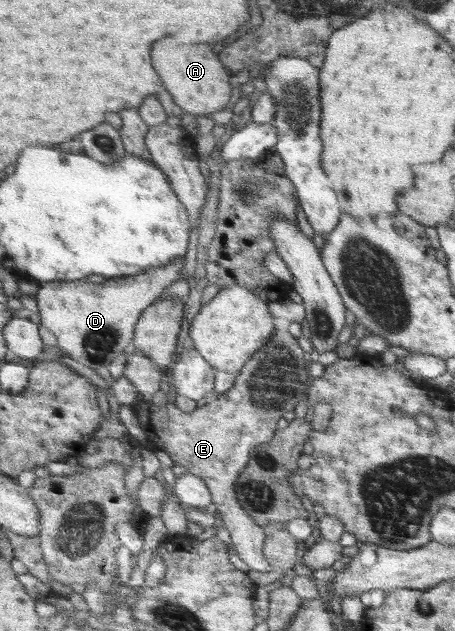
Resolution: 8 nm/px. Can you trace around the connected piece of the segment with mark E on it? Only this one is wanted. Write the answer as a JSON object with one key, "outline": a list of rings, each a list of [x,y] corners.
{"outline":[[[275,330],[271,340],[239,370],[233,388],[214,396],[195,413],[184,412],[173,399],[164,408],[153,404],[148,396],[132,405],[148,440],[165,450],[175,464],[185,466],[210,486],[213,509],[220,512],[239,558],[252,570],[269,572],[272,568],[262,551],[266,540],[263,527],[255,523],[239,503],[236,484],[243,469],[252,462],[253,451],[269,442],[276,433],[277,420],[281,420],[285,412],[293,411],[299,402],[307,400],[311,377],[297,340],[289,331]]]}

